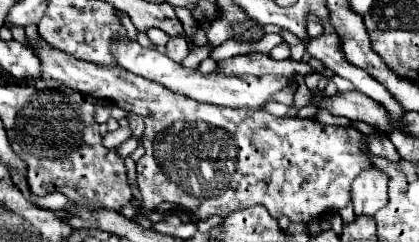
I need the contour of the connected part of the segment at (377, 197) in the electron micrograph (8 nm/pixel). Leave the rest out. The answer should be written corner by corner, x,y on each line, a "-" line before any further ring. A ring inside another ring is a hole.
376,167
362,171
352,183
352,205
356,213
374,215
388,203
388,179

